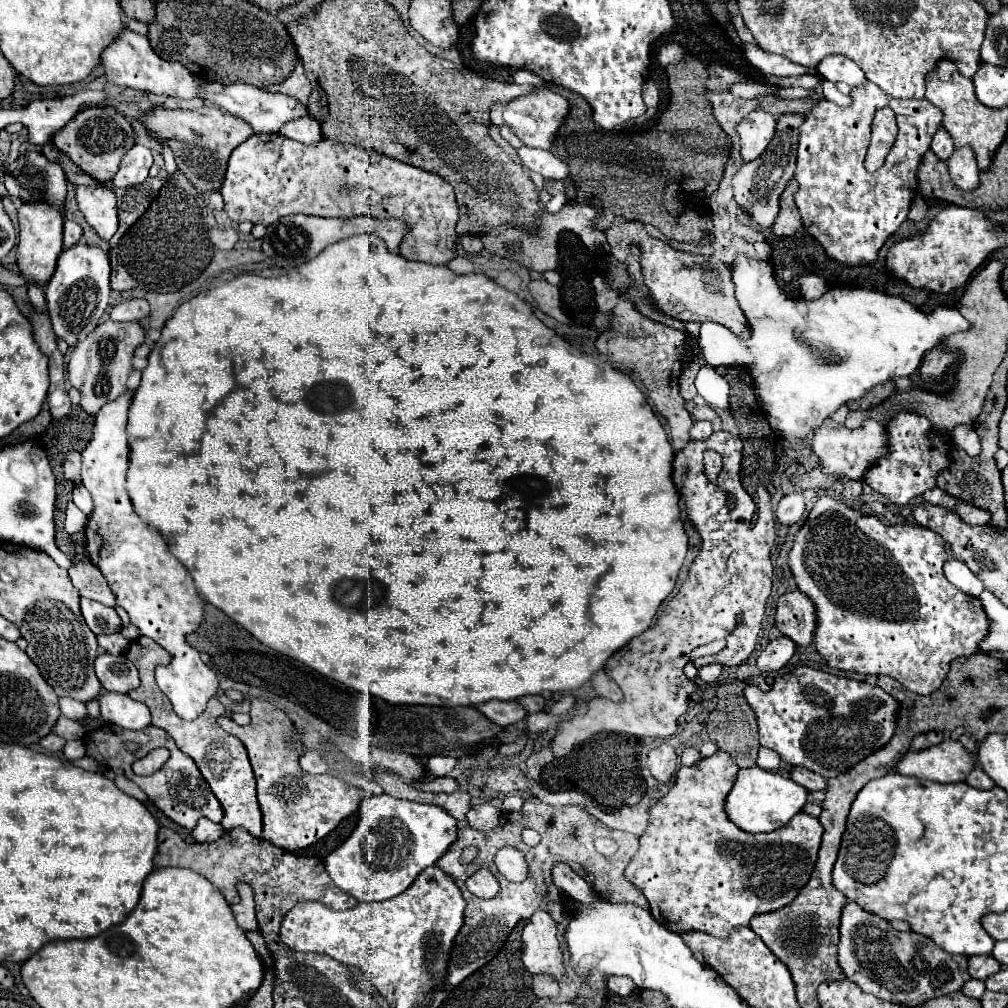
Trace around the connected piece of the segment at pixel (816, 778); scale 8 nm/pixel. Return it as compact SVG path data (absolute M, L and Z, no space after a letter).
M791 768L791 774L789 774L791 780L795 780L797 784L801 784L803 788L807 790L823 790L827 786L827 780L807 768Z

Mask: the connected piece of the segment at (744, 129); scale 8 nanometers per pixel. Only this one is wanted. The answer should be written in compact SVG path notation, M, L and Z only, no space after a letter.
M753 110L737 126L737 134L741 140L741 158L743 162L751 162L761 156L771 142L775 134L775 116L763 110Z

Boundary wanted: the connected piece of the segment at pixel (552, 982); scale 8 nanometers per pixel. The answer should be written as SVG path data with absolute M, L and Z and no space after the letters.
M539 974L533 978L533 992L539 998L555 998L559 994L559 982L553 976Z

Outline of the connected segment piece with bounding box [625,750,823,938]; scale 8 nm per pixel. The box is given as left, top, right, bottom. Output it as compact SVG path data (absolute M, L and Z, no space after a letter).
M721 750L691 768L681 766L675 776L675 786L655 806L651 806L649 826L639 838L641 846L625 868L625 878L645 894L655 920L671 932L705 932L725 938L733 928L747 926L753 916L789 906L813 874L823 836L821 822L799 812L791 824L767 834L749 834L735 828L735 824L725 816L727 812L723 810L723 802L735 784L737 772L739 766Z

